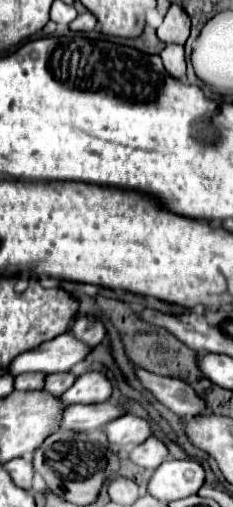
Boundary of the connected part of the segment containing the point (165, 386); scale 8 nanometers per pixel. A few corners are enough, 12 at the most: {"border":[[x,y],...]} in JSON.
{"border":[[140,367],[134,373],[176,415],[206,411],[204,401],[180,379],[154,375]]}

